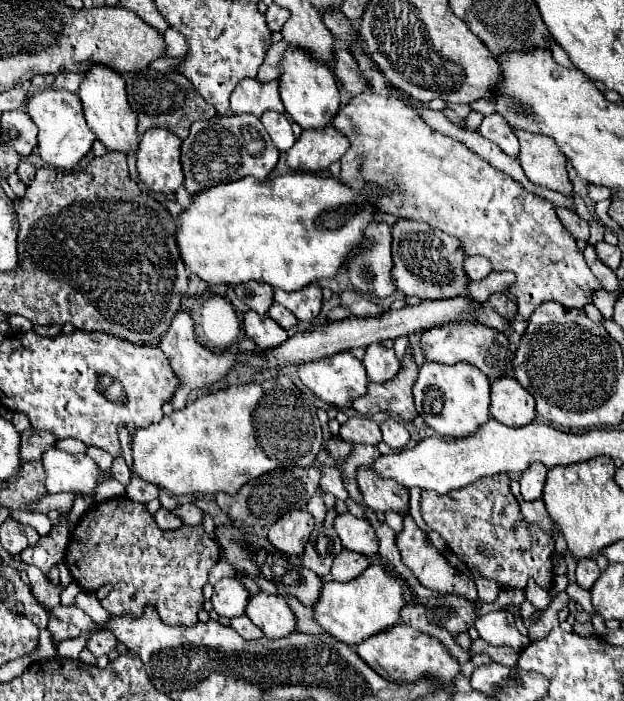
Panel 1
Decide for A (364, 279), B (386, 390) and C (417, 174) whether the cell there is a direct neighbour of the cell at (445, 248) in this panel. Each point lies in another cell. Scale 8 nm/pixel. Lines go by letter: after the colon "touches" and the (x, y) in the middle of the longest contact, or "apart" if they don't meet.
A: touches (392, 259)
B: apart
C: touches (439, 230)

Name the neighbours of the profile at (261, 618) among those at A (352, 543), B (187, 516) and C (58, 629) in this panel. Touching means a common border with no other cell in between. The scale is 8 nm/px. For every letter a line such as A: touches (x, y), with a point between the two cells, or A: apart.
A: apart
B: apart
C: apart

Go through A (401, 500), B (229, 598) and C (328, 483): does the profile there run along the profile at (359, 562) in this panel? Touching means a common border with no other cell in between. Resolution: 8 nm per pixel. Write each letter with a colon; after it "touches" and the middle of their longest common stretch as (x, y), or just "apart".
A: apart
B: apart
C: apart

